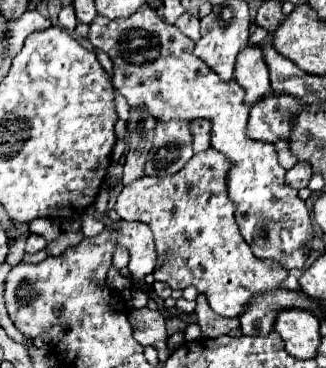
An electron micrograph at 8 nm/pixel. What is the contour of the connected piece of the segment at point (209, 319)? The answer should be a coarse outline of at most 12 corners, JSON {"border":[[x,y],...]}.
{"border":[[198,296],[196,318],[204,338],[218,338],[240,326],[238,318],[216,316]]}

